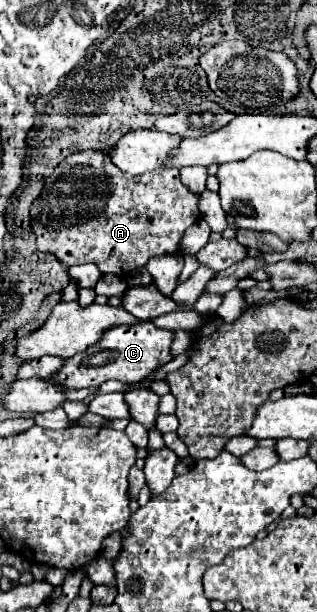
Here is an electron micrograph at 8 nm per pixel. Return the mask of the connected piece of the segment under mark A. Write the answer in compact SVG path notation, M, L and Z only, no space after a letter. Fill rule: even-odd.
M80 150L62 160L52 176L46 178L40 198L30 208L32 230L38 238L38 250L54 254L62 264L76 266L92 262L106 274L126 276L126 272L146 266L152 256L178 254L180 240L198 218L198 194L190 192L178 176L176 168L164 168L164 172L130 176L120 172L112 164L110 152Z

